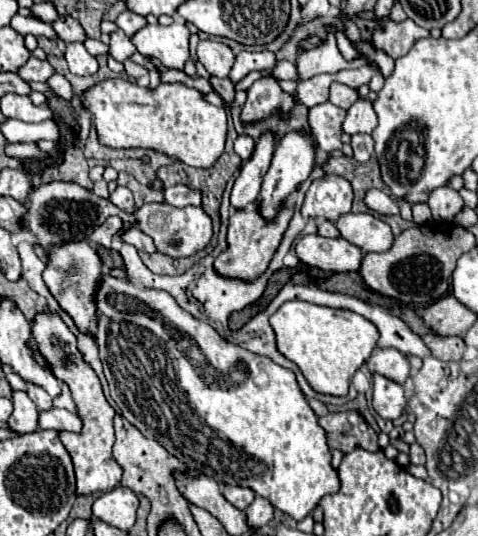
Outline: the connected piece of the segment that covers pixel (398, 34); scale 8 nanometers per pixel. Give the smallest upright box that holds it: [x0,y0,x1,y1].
[373,16,429,60]

